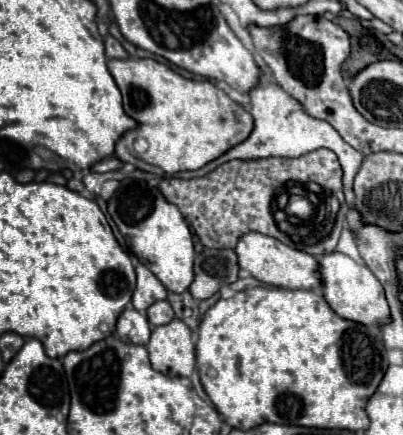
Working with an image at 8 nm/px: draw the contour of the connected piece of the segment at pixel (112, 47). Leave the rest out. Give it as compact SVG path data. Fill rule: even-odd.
M106 36L106 56L108 56L110 60L112 60L112 58L122 60L122 58L128 58L128 52L122 48L122 44L120 44L116 38Z

